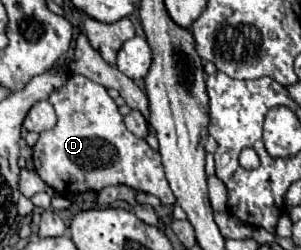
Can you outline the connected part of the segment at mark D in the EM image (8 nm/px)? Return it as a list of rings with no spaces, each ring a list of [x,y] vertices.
[[[73,74],[61,90],[49,96],[49,102],[57,112],[57,124],[39,136],[33,146],[33,164],[35,172],[55,192],[77,196],[83,192],[101,192],[107,186],[129,186],[157,196],[163,206],[175,204],[159,152],[153,152],[147,142],[125,128],[117,104],[101,84]]]

